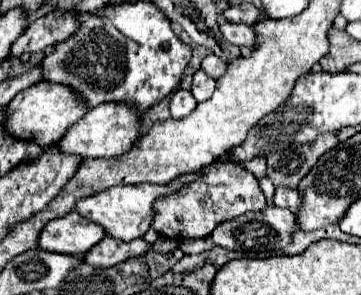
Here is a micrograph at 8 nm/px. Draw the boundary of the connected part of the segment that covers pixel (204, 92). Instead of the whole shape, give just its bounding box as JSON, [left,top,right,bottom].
[192,70,216,102]

